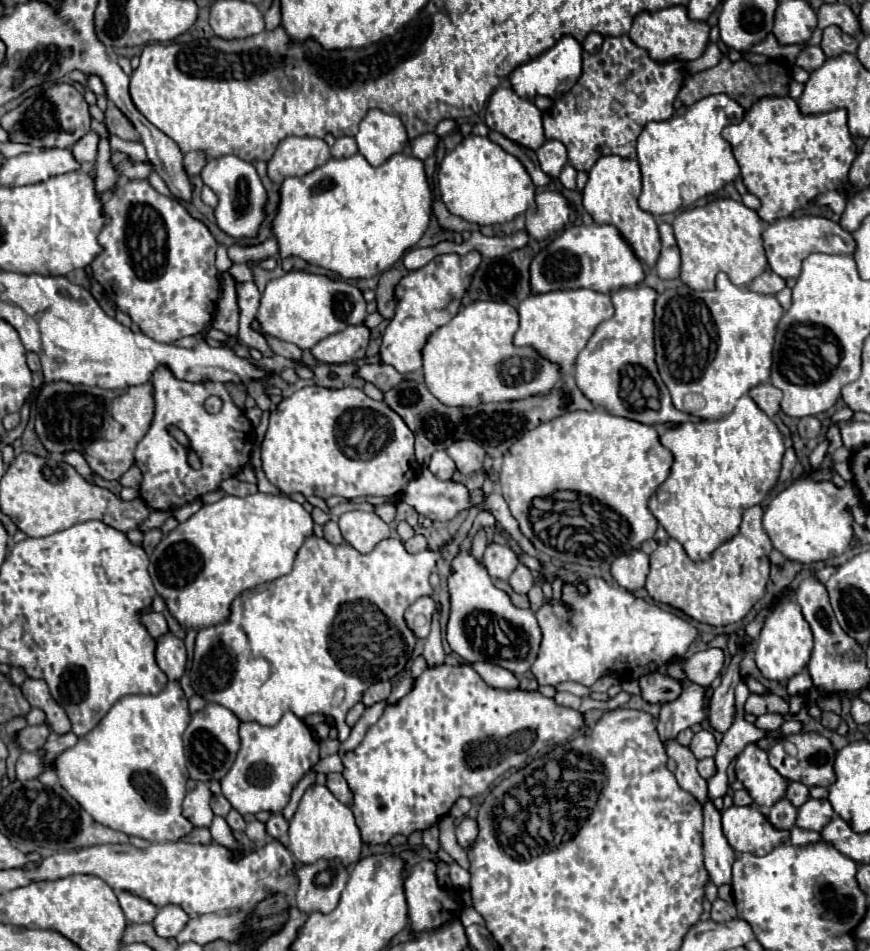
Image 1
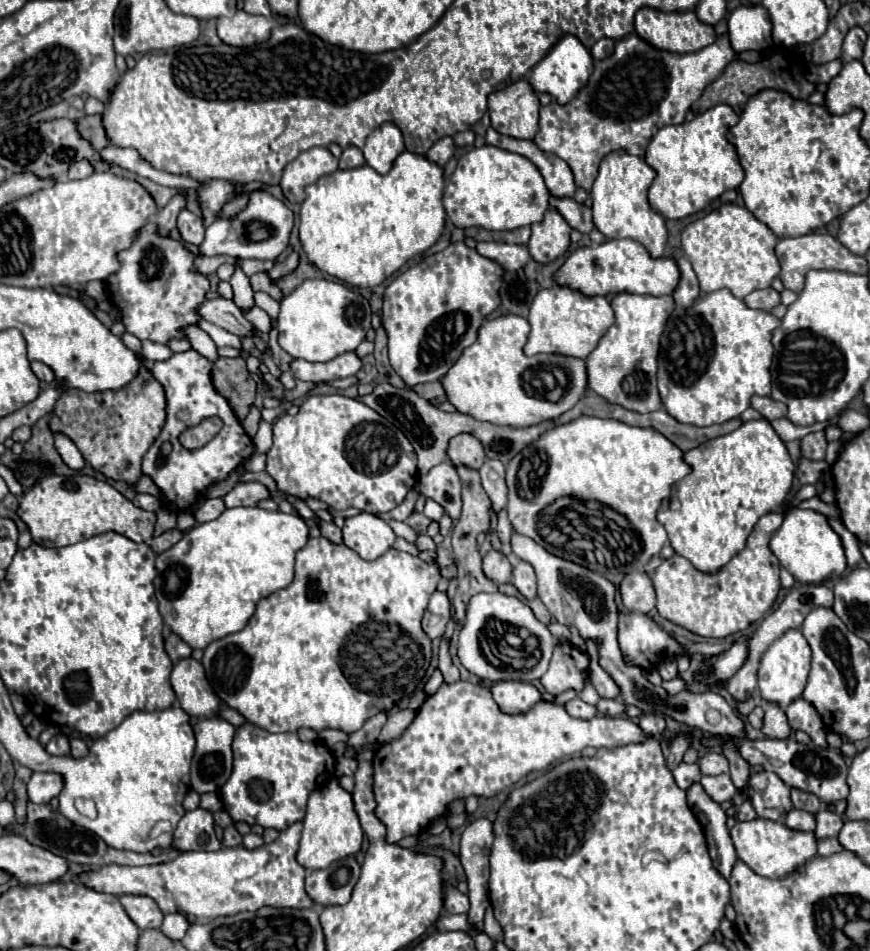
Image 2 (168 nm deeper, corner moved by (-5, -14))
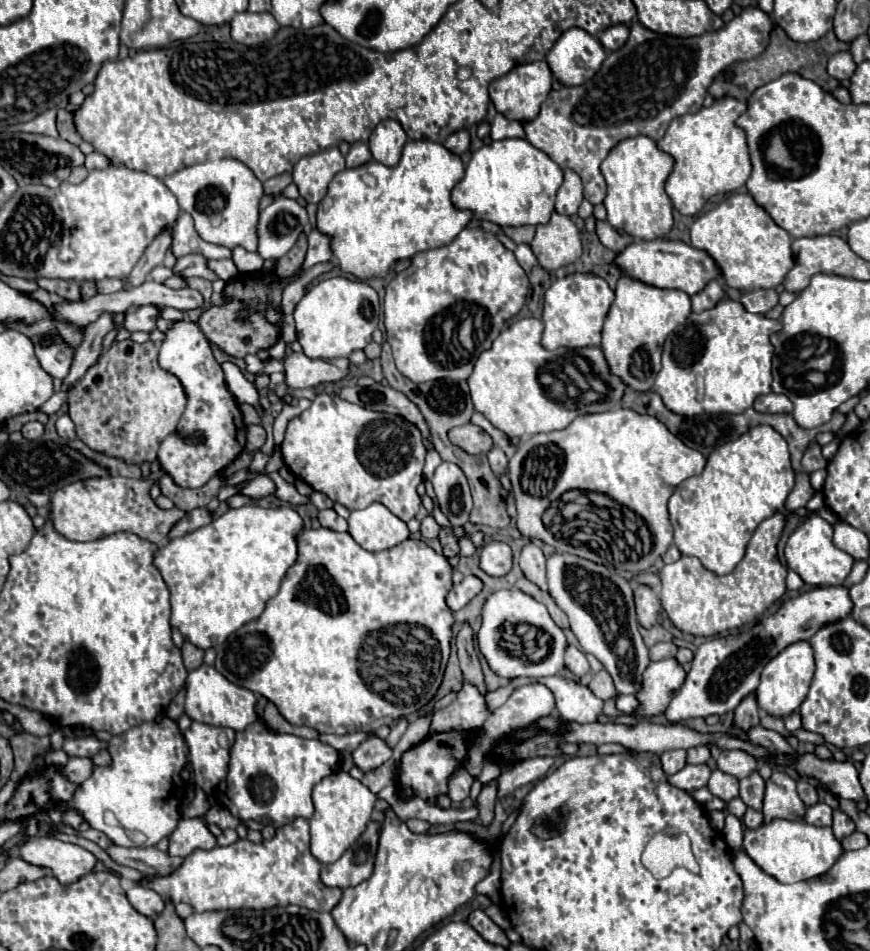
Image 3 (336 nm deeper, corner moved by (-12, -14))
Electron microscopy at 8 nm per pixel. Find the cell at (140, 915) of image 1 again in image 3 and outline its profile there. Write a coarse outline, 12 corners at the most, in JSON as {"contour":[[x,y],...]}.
{"contour":[[134,885],[130,905],[152,921],[164,911],[164,899],[152,889]]}

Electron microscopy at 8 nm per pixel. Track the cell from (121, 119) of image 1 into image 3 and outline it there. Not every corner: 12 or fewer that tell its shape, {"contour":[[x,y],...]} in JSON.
{"contour":[[58,109],[60,137],[80,145],[84,139],[74,127],[74,115]]}

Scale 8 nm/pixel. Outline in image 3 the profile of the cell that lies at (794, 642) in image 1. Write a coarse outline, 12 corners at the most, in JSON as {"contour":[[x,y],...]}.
{"contour":[[808,641],[770,659],[756,689],[762,711],[786,717],[814,675]]}

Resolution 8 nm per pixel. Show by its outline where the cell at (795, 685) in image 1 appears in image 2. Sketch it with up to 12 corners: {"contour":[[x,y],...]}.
{"contour":[[805,699],[785,709],[793,731],[805,731],[817,747],[827,749],[827,727]]}

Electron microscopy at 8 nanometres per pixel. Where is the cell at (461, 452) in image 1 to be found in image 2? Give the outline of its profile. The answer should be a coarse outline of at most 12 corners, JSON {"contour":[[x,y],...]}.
{"contour":[[471,433],[455,435],[447,455],[451,463],[479,469],[487,459]]}

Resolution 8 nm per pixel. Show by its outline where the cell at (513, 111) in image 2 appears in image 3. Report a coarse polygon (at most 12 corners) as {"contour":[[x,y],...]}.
{"contour":[[546,61],[518,65],[490,83],[506,119],[526,123],[552,89]]}

